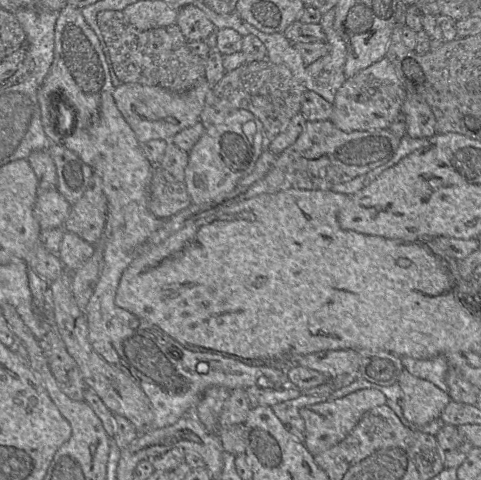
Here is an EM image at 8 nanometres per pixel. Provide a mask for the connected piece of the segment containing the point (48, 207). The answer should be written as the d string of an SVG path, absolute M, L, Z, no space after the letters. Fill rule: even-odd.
M55 188L39 192L33 214L41 231L62 227L68 218L72 205Z

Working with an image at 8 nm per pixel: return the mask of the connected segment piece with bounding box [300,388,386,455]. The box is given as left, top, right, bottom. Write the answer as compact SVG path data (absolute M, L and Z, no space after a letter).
M365 388L336 400L312 404L301 408L300 415L305 422L303 434L305 447L313 455L326 451L344 440L366 412L385 403L386 396L380 390L376 388Z

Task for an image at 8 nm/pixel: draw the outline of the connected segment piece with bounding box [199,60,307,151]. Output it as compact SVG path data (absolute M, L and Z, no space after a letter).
M269 60L251 62L226 72L216 84L210 87L199 123L207 129L222 123L238 110L248 110L263 124L263 149L265 151L291 118L300 112L306 91L287 66L274 64Z

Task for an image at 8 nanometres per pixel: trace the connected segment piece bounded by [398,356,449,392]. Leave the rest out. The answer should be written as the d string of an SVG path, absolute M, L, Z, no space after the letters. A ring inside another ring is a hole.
M398 356L403 367L412 375L433 383L441 390L448 392L447 371L449 363L444 356L430 359L414 359L409 356Z

